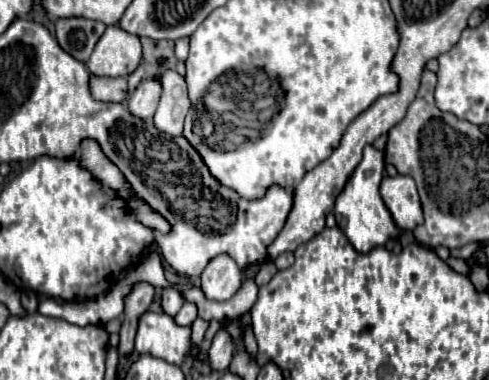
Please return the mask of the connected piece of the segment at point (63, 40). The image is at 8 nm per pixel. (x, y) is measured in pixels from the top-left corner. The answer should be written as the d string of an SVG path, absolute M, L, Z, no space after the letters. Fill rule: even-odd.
M84 17L56 19L56 39L58 45L76 57L78 61L88 61L94 45L102 37L106 25L100 21L88 21Z

